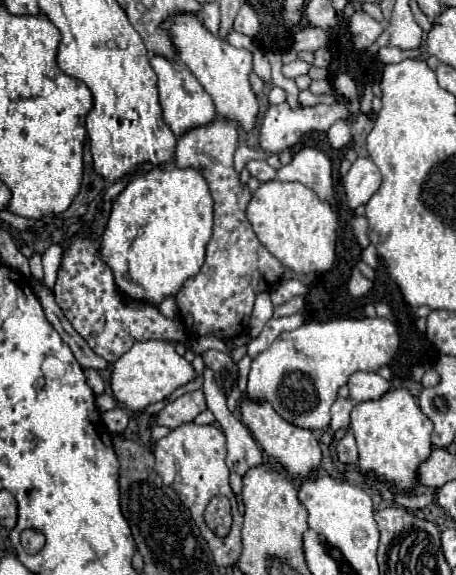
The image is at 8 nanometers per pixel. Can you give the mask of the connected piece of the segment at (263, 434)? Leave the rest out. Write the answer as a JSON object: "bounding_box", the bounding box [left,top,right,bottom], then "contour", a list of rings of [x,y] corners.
{"bounding_box":[240,401,322,477],"contour":[[[244,401],[240,405],[242,409],[242,423],[246,423],[246,427],[252,431],[254,439],[260,443],[260,447],[274,457],[290,475],[294,477],[308,477],[310,473],[314,473],[322,461],[322,453],[320,453],[320,445],[314,437],[314,433],[310,429],[300,429],[294,427],[292,423],[286,423],[268,403],[256,403],[256,401]]]}

